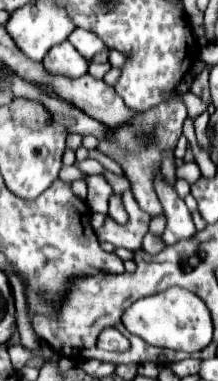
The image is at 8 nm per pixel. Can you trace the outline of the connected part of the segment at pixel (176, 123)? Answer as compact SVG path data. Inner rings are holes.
M177 92L167 102L161 102L159 106L155 106L155 110L147 110L143 114L137 114L125 124L107 126L107 132L111 132L111 134L105 134L103 138L99 138L99 146L97 146L99 152L113 158L123 168L127 180L131 182L131 192L133 192L137 204L141 206L141 210L145 210L151 216L163 214L163 208L161 208L161 202L155 194L153 182L161 170L163 154L175 150L177 140L181 136L183 122L187 118L187 108L185 108L185 102L181 96L183 96L183 92Z

